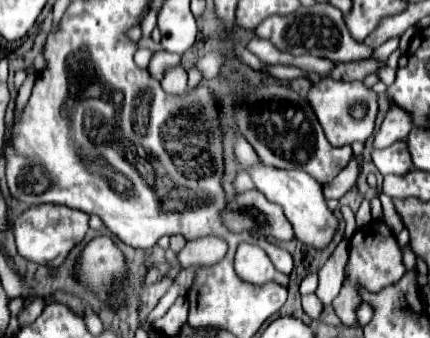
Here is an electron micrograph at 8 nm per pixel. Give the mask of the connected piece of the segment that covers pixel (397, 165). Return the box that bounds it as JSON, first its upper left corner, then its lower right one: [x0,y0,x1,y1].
[372,142,412,176]

